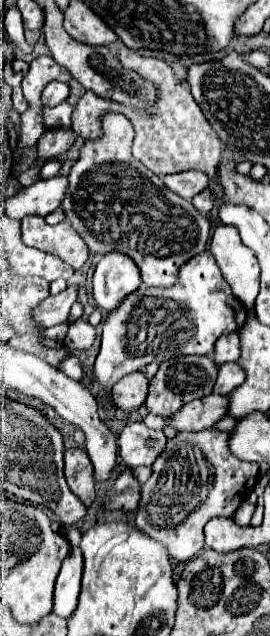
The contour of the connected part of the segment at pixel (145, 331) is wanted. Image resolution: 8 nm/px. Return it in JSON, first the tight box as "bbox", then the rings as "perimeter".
{"bbox":[94,249,246,425],"perimeter":[[[206,249],[186,261],[172,287],[140,287],[120,301],[102,323],[102,345],[94,363],[94,379],[104,391],[106,425],[116,421],[110,389],[126,375],[142,371],[148,363],[168,361],[178,355],[210,355],[220,335],[238,331],[246,321],[246,309],[236,301],[224,281],[216,259]]]}

